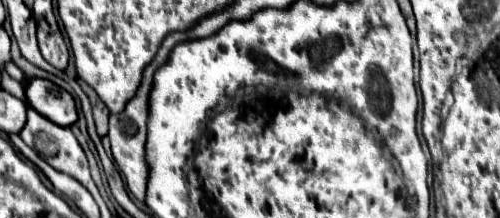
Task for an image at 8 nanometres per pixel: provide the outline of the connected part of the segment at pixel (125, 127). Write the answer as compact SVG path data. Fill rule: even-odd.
M129 109L113 113L109 117L109 141L111 153L119 171L123 173L129 191L143 201L147 187L147 163L145 163L145 137L147 137L147 119L145 133L133 125L133 115Z

